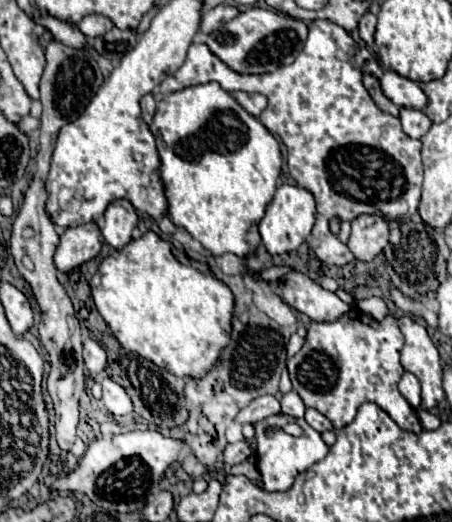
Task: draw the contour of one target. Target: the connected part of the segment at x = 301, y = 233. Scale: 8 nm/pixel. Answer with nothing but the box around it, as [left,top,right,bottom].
[260,184,316,254]

